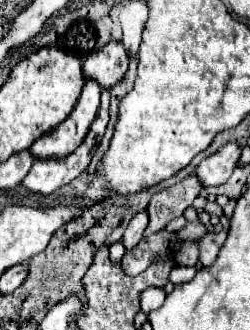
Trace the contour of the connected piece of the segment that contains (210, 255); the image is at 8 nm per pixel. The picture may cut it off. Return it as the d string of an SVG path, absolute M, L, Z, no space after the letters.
M223 227L221 233L205 233L203 239L199 241L199 245L201 245L201 257L199 257L199 261L201 261L203 267L213 265L213 261L217 259L217 253L221 249L221 239L223 239L223 243L227 239L227 229L225 227Z

